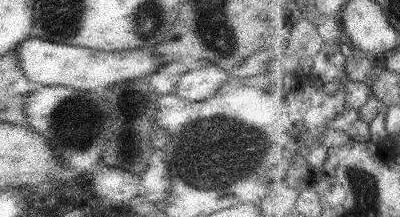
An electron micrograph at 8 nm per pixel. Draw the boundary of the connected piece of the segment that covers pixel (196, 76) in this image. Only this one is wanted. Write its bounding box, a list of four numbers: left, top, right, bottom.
[175,65,228,102]

